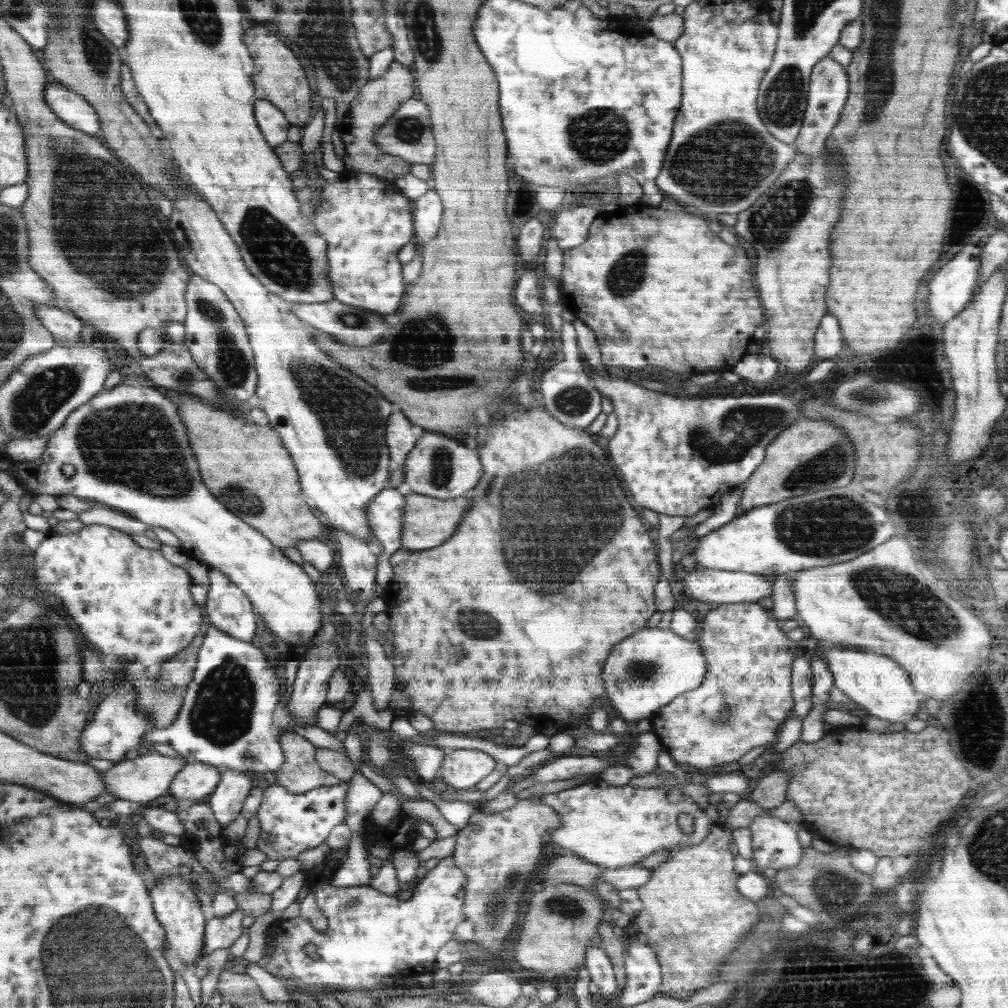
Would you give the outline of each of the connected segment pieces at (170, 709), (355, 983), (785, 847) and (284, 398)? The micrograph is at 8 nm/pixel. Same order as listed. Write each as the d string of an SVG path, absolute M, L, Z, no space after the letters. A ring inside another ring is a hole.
M145 673L126 678L126 681L134 685L137 692L135 708L149 714L153 727L166 728L177 719L183 700L176 694L174 686L147 678Z
M344 843L340 848L332 848L331 852L327 854L327 857L320 864L313 864L309 866L305 871L307 874L306 886L310 888L310 892L313 892L316 897L316 904L318 905L318 910L327 918L328 926L324 931L315 929L312 926L309 918L305 916L299 915L295 918L282 918L276 919L273 924L270 925L270 928L267 930L266 935L266 951L264 954L269 956L269 961L265 965L266 970L270 972L273 976L280 975L281 977L286 977L290 985L296 986L298 984L298 988L304 986L304 990L308 990L309 992L312 990L313 992L322 992L327 993L331 992L334 994L338 994L338 992L342 991L358 991L358 988L372 988L376 984L382 984L378 982L382 976L388 976L388 974L392 974L392 976L396 976L396 974L402 974L406 977L414 978L417 974L424 974L428 970L428 968L433 968L432 964L436 962L436 954L438 954L438 950L452 938L452 934L454 934L454 930L456 930L456 926L462 922L462 909L465 899L465 887L467 884L466 875L455 865L453 855L443 858L439 860L436 867L432 870L428 871L426 875L418 882L416 887L413 887L411 891L409 891L409 899L408 900L400 900L398 896L388 896L388 894L382 894L382 892L378 892L378 890L371 888L346 888L340 889L336 887L332 887L330 885L330 879L333 877L334 872L342 865L343 860L337 859L340 855L340 852L346 851L348 848L348 843ZM306 944L314 944L316 946L316 954L318 954L319 958L314 960L311 957L308 957L306 953L304 953L304 946Z
M767 814L755 816L750 824L752 858L754 858L760 871L766 868L780 870L794 866L801 858L803 846L798 840L798 823L785 822L784 820Z
M180 174L178 185L170 193L173 195L170 197L173 212L168 230L174 232L183 262L194 275L221 287L244 320L245 329L250 332L250 342L254 342L252 348L257 354L255 361L260 375L257 395L262 403L262 411L268 416L269 427L277 431L293 457L300 475L302 494L314 511L323 517L326 527L342 529L361 541L366 541L368 536L375 537L369 529L365 508L381 490L388 487L392 456L385 434L392 416L392 403L364 378L350 372L326 354L313 339L314 329L291 311L291 302L272 294L260 279L250 273L232 235L210 204L194 190L188 177Z

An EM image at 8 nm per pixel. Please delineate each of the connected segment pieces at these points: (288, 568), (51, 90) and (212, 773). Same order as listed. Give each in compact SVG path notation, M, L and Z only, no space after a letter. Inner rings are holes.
M142 380L142 384L128 384L128 381L121 382L119 385L114 386L110 389L102 389L96 397L86 402L81 408L74 411L65 420L65 424L62 428L55 430L49 434L46 449L40 455L40 462L42 462L42 468L33 469L29 476L29 480L22 484L23 488L32 496L50 494L57 496L65 494L69 496L76 496L76 498L86 500L90 503L101 504L103 506L110 506L110 508L118 508L121 512L130 515L131 517L137 518L138 520L144 521L149 526L160 526L173 532L181 542L182 548L189 553L194 559L206 564L209 567L214 567L223 572L234 584L237 584L244 592L245 595L250 599L250 603L256 612L256 615L264 621L266 627L268 627L279 640L282 640L291 650L302 646L302 644L308 644L316 632L320 630L322 623L322 612L320 612L320 598L318 598L318 592L310 580L310 576L302 568L298 568L298 564L290 562L288 557L282 558L282 552L280 547L276 548L272 541L265 537L261 531L256 530L253 526L250 526L245 520L238 518L230 511L223 503L218 502L210 492L208 488L202 484L202 478L198 474L198 466L196 466L196 460L192 456L192 450L188 448L188 436L186 436L186 428L184 424L180 422L178 414L176 414L176 406L166 400L166 397L158 391L156 386ZM64 464L70 464L74 466L74 475L69 478L62 474L62 466Z
M58 83L47 84L44 89L45 101L64 123L86 134L100 134L100 115L82 95Z
M192 760L173 778L167 793L177 803L180 800L200 800L216 788L221 771L218 766Z

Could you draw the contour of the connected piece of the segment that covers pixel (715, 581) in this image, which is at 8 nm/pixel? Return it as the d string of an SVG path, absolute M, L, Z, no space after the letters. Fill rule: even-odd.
M696 570L681 574L683 592L700 602L714 604L736 604L736 602L754 602L760 597L770 596L773 581L766 575L726 570Z

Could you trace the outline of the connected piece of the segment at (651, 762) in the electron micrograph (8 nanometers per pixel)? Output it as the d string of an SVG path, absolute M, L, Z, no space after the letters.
M651 730L640 733L638 746L626 759L626 765L636 777L652 773L657 767L656 759L659 752L664 750L660 739Z

